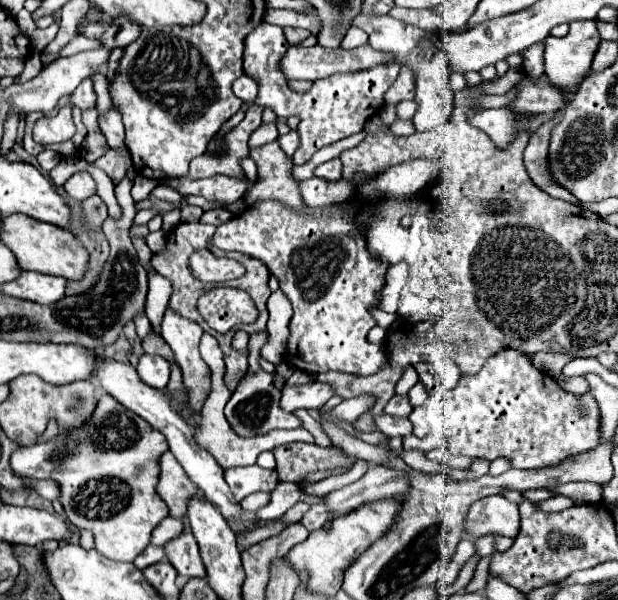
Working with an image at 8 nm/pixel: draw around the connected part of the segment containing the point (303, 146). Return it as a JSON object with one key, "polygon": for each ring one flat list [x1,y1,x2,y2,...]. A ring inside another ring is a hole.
{"polygon":[[262,23,256,27,244,43,244,73,258,83,258,97,254,103,270,107,278,117,300,117,298,133,300,147,294,153,294,163,304,165,320,147,336,143,344,137,350,137,362,131,364,123,382,107,382,97,386,89,396,81,400,73,398,63,382,63,366,71,354,73,334,73,326,79,312,83,310,91,300,95,288,87,288,81,280,72,280,59,286,53,289,44,282,27]]}

